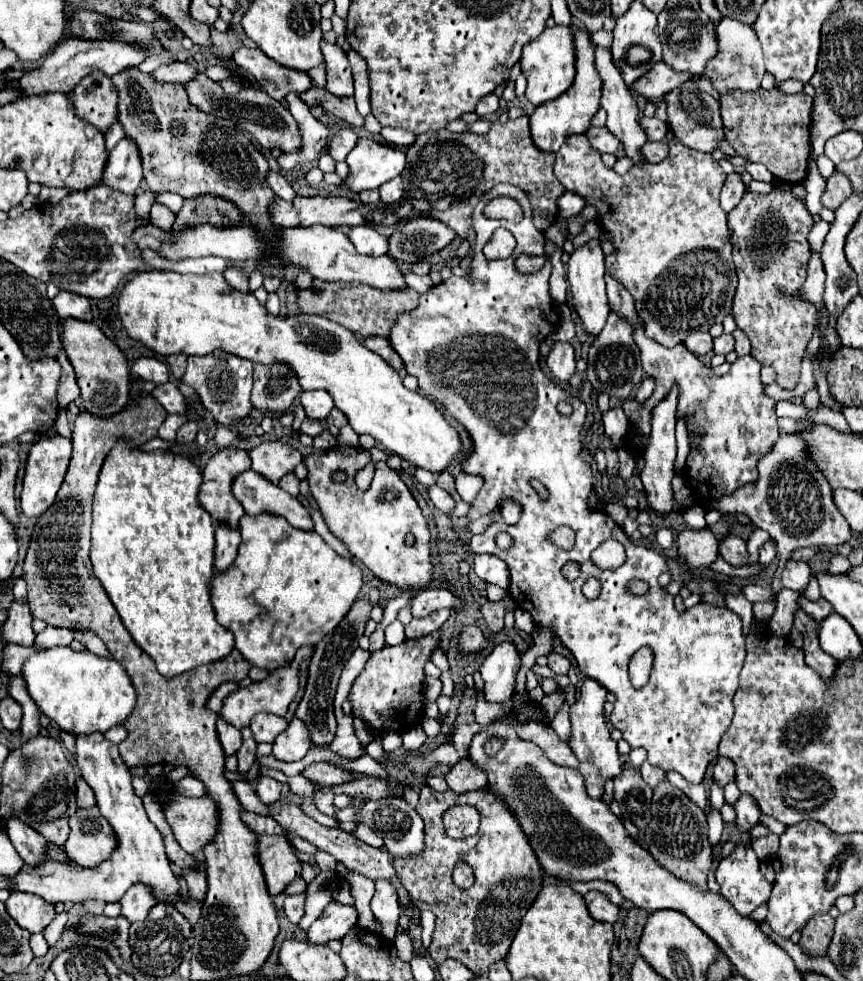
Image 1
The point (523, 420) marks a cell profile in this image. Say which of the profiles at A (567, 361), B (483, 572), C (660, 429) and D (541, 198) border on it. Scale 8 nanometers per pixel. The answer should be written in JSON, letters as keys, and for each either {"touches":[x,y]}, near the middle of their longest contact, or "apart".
{"A":{"touches":[557,381]},"B":{"touches":[501,560]},"C":"apart","D":{"touches":[518,189]}}

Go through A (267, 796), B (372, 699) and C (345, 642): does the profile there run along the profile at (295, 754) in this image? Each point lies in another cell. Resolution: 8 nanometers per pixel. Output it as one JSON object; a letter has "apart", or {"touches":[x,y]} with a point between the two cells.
{"A":"apart","B":"apart","C":{"touches":[307,726]}}

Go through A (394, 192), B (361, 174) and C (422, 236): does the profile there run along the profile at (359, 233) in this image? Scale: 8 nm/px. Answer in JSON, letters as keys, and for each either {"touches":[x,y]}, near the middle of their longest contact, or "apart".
{"A":"apart","B":"apart","C":{"touches":[388,244]}}

